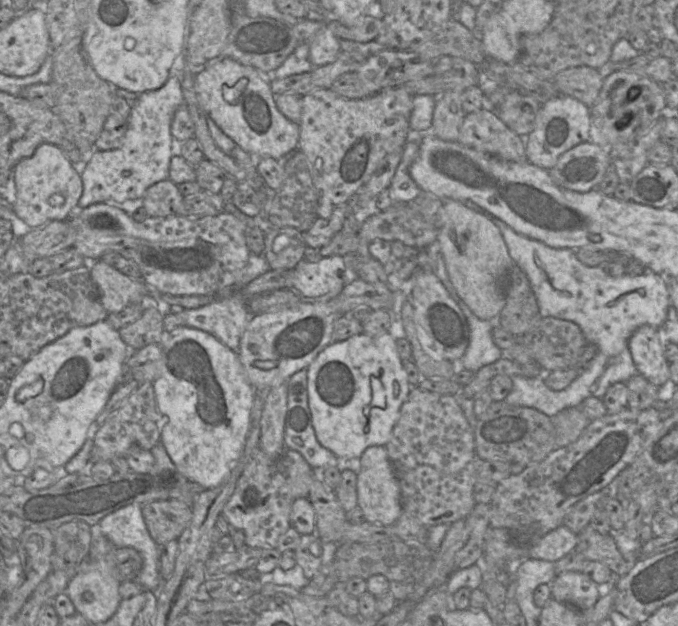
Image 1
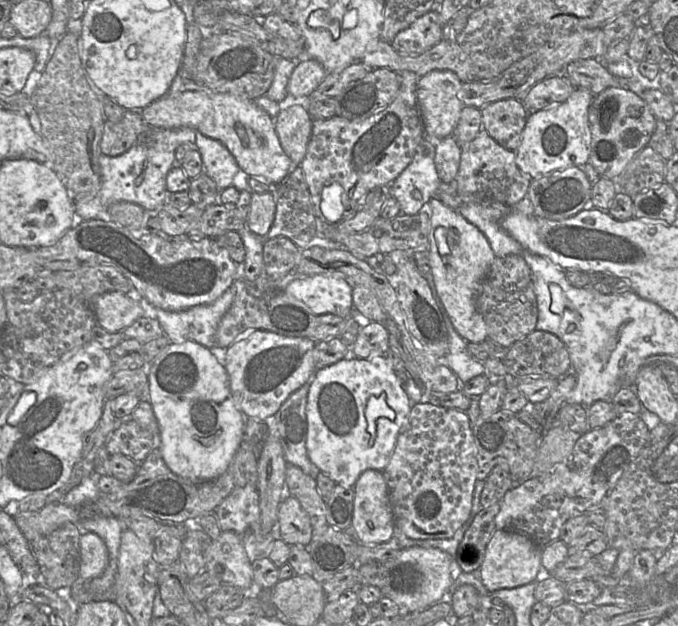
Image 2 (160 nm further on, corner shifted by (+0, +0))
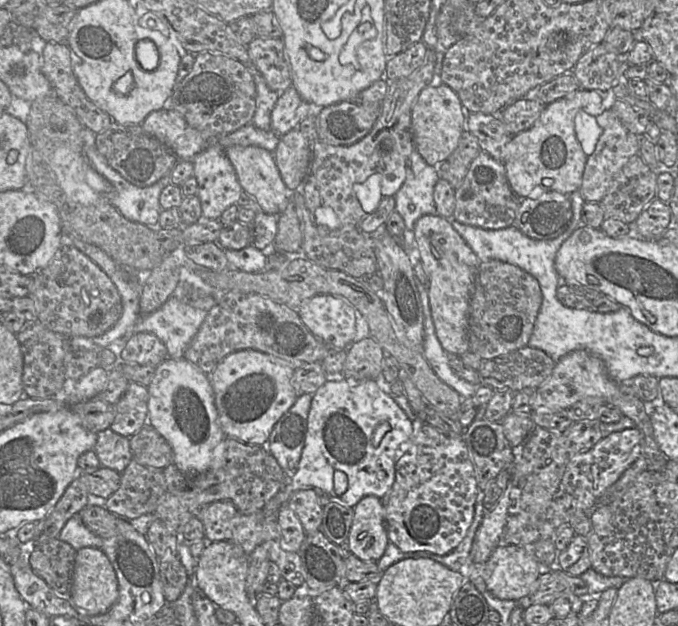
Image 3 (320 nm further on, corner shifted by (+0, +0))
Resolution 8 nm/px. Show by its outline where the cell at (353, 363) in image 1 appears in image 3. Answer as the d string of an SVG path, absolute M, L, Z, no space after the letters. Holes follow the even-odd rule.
M327 376L325 383L312 396L305 445L298 470L287 483L282 484L281 490L266 503L261 512L263 515L278 515L283 507L288 506L291 496L305 488L320 488L332 496L332 501L336 500L352 508L367 495L382 499L392 488L396 477L396 463L408 450L413 437L413 420L398 406L393 395L380 387L377 380L350 380L343 376ZM337 471L343 472L348 480L346 490L340 495L336 495L334 486L334 475Z

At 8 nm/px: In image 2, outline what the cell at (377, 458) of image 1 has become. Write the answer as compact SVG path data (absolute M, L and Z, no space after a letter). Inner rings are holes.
M365 470L354 486L352 525L362 545L377 545L394 535L394 516L383 471Z

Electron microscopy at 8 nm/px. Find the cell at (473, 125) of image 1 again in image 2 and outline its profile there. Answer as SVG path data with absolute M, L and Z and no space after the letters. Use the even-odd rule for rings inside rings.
M482 127L477 136L461 150L459 172L456 178L456 189L462 203L499 202L508 207L516 205L527 195L530 178L518 168L515 152L499 145Z

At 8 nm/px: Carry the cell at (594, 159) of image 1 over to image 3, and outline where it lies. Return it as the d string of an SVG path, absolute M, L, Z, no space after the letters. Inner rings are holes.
M551 190L536 198L520 199L512 225L532 239L549 240L561 235L571 219L569 195Z

